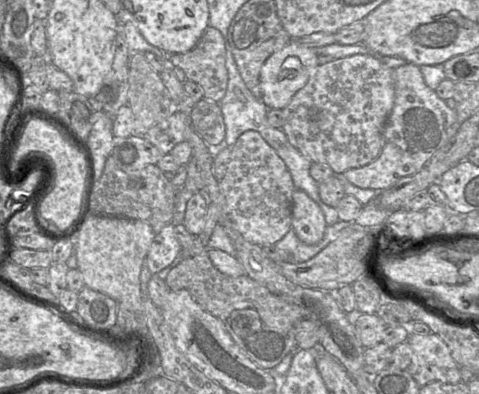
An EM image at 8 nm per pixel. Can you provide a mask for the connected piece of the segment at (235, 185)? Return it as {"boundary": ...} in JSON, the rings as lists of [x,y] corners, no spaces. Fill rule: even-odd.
{"boundary":[[[257,131],[242,133],[231,147],[226,173],[218,181],[224,196],[219,223],[225,221],[251,243],[260,246],[275,245],[292,228],[292,195],[295,186],[290,172],[276,151]]]}

